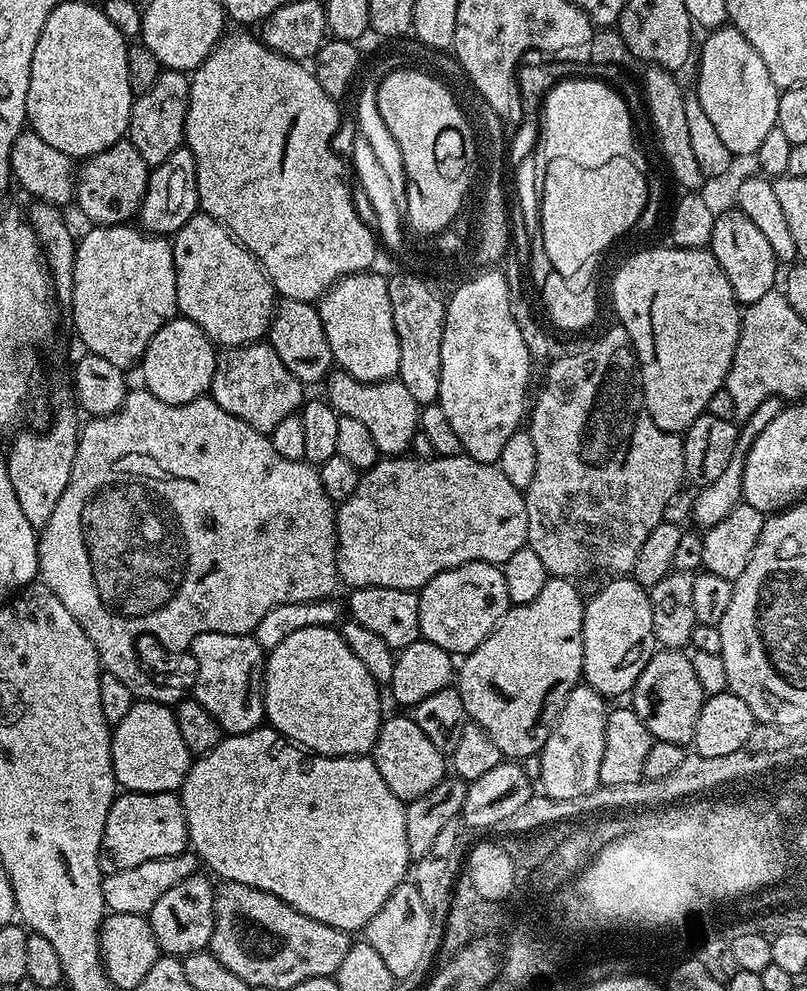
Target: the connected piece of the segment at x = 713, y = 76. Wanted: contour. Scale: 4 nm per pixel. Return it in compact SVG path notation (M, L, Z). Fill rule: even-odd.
M725 26L707 33L704 45L699 45L700 69L696 72L696 88L694 95L702 102L702 110L706 110L706 118L714 125L714 131L718 133L718 138L722 138L726 150L730 150L733 157L751 157L757 150L758 145L770 134L772 128L777 127L776 115L778 114L778 102L780 92L770 82L770 74L766 71L766 65L762 63L762 58L758 58L758 50L742 38L742 34L736 28Z

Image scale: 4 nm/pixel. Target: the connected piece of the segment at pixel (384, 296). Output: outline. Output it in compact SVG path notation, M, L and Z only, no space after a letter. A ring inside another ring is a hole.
M369 270L344 276L320 297L318 311L339 371L350 373L364 384L377 384L397 375L398 334L390 310L388 282L383 275L380 277L376 270Z

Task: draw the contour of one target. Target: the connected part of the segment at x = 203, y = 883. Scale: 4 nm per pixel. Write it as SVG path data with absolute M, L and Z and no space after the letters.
M207 875L188 876L178 886L170 886L147 914L161 953L166 956L186 957L191 952L205 951L211 945L214 932L214 898L216 888Z

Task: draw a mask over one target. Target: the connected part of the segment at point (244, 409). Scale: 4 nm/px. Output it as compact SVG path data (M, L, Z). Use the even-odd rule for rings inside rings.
M253 342L239 346L228 346L217 351L214 378L210 398L222 410L234 414L242 422L254 426L265 434L270 434L282 418L293 415L306 399L305 385L274 354L271 344Z

